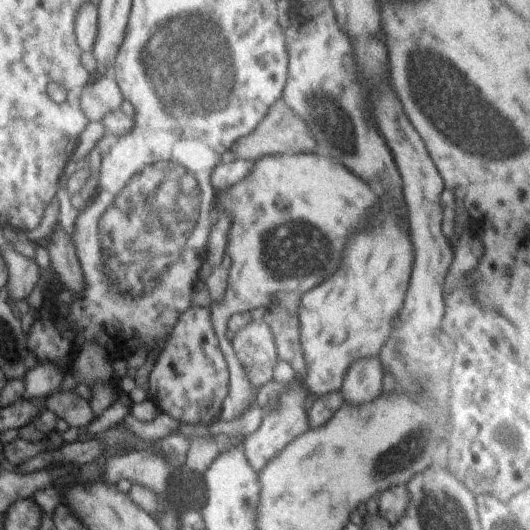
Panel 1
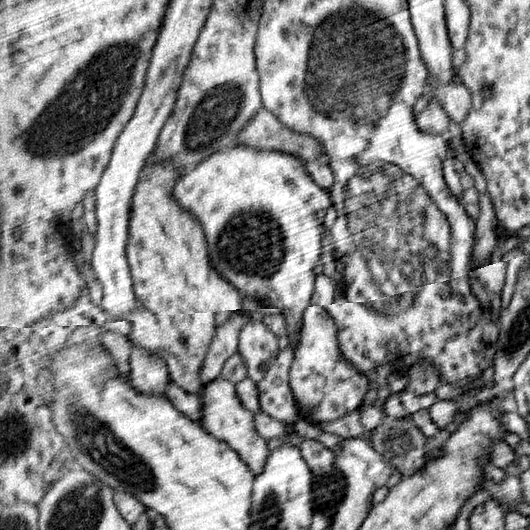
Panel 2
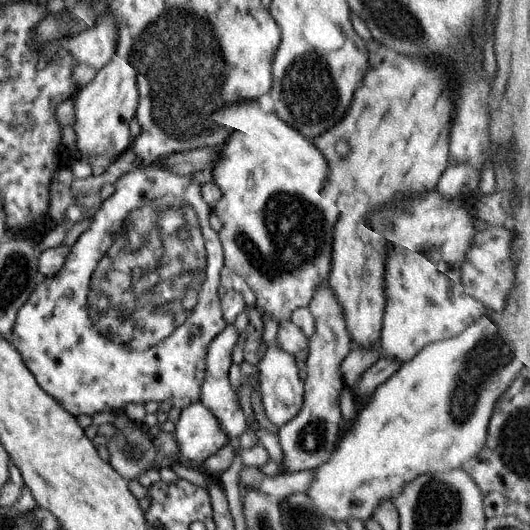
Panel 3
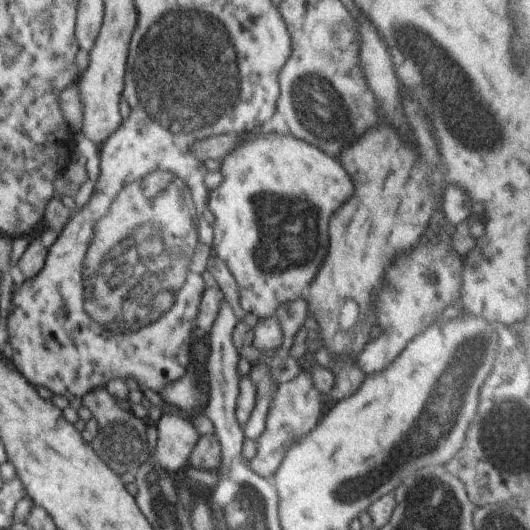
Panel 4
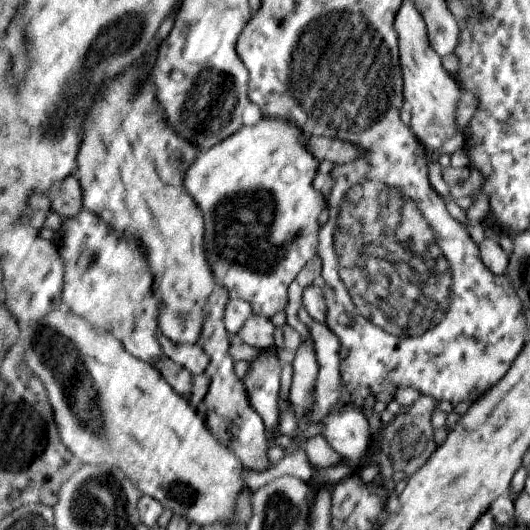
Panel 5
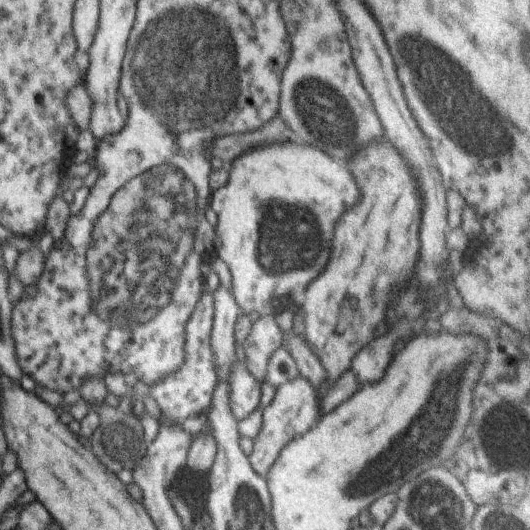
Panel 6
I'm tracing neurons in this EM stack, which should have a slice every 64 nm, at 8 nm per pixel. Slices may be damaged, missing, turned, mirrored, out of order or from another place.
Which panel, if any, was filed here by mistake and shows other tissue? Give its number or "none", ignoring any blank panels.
none

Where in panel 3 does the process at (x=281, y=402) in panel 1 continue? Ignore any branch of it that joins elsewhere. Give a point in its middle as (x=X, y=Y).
(x=306, y=442)

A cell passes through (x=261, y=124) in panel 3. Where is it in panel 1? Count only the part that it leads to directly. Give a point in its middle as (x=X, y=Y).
(x=288, y=217)

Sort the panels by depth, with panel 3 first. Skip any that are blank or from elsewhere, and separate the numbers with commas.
3, 5, 4, 6, 2, 1

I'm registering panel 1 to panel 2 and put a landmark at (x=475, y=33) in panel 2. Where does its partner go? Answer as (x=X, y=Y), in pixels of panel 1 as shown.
(x=68, y=34)

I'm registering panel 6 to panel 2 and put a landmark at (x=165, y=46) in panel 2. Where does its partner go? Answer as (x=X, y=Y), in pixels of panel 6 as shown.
(x=378, y=47)

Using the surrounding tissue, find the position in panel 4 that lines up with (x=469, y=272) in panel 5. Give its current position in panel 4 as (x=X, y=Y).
(x=60, y=272)

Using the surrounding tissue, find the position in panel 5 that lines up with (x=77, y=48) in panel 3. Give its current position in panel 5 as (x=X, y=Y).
(x=463, y=39)

